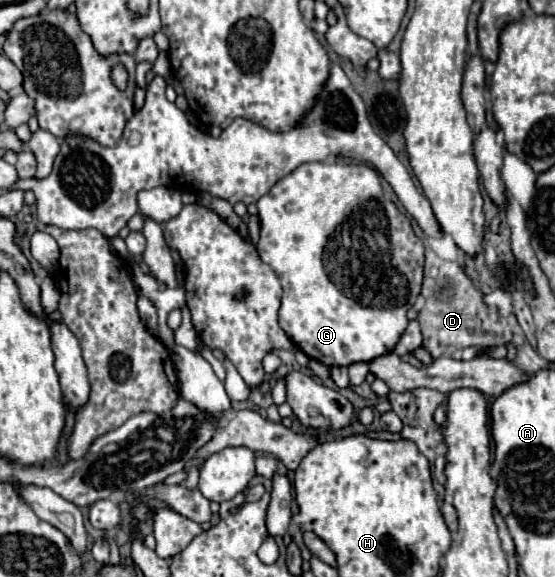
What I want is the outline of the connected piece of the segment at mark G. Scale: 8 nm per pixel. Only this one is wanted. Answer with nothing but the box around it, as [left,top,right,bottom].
[257,163,423,365]

